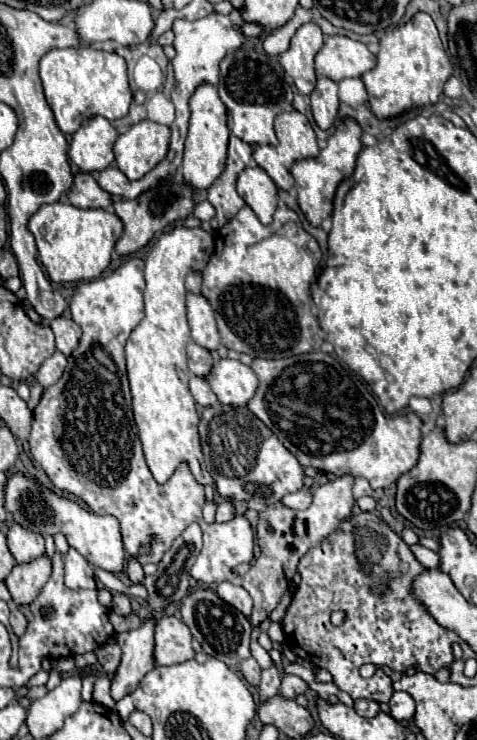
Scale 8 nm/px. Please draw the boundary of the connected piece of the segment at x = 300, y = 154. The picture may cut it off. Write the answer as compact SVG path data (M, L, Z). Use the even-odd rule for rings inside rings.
M297 110L283 112L281 116L277 116L275 132L277 132L277 138L279 138L279 146L255 146L253 158L255 158L257 166L261 166L273 178L277 188L289 190L295 184L295 180L291 176L293 162L317 156L319 154L319 146L317 146L317 138L315 138L315 132L311 128L309 120L301 112L297 112Z

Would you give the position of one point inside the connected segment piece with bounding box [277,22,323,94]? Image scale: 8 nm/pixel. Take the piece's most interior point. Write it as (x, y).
(298, 61)

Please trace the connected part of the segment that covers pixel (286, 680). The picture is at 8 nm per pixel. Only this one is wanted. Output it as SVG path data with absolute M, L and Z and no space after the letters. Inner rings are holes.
M285 674L283 680L281 680L281 694L285 698L291 698L291 700L295 700L297 694L307 692L307 688L309 688L307 682L303 678L295 676L295 674Z

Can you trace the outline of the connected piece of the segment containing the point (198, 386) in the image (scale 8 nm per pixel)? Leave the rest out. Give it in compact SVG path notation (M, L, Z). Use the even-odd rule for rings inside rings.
M191 376L191 382L189 382L189 390L195 398L195 402L203 408L207 406L213 406L217 402L217 396L213 394L213 390L209 388L207 380L205 378L197 378L197 376Z

